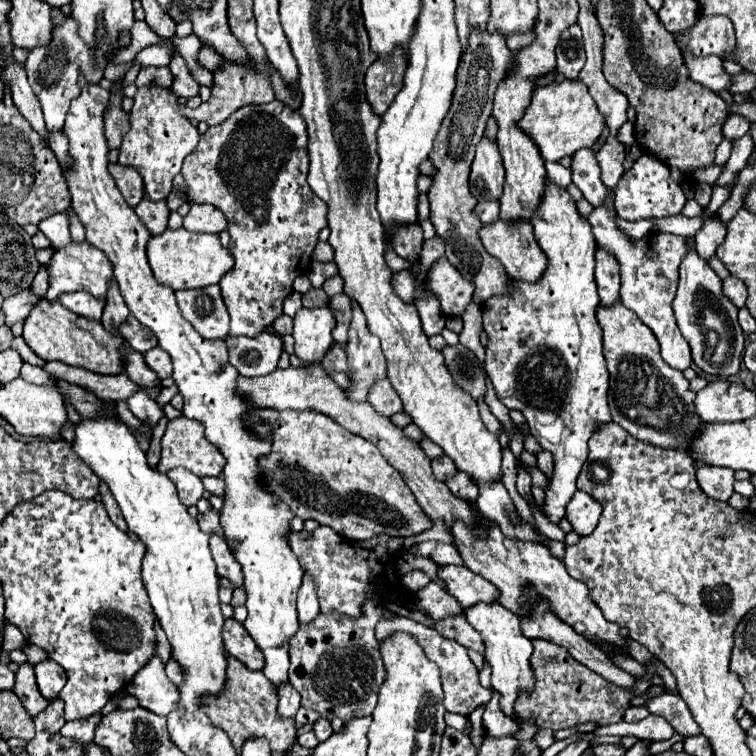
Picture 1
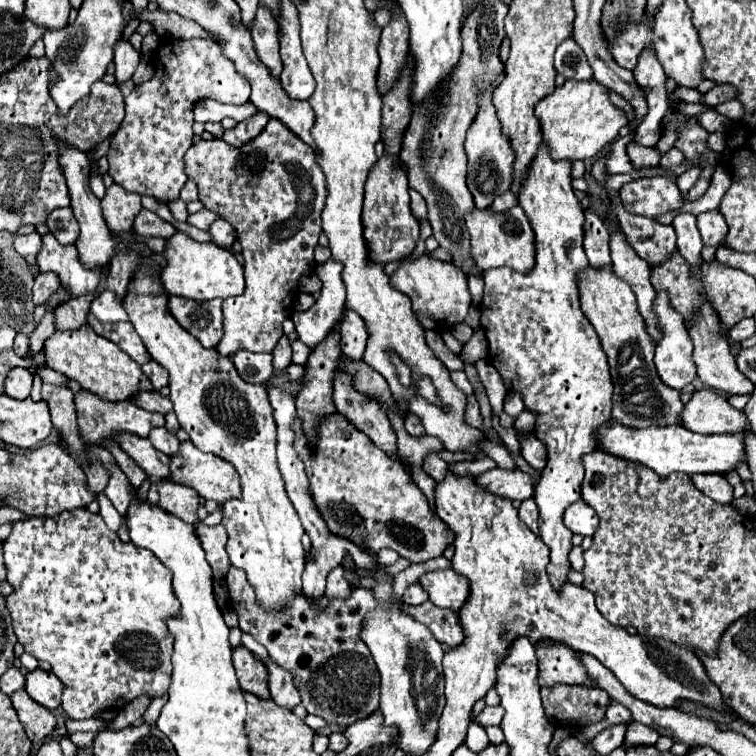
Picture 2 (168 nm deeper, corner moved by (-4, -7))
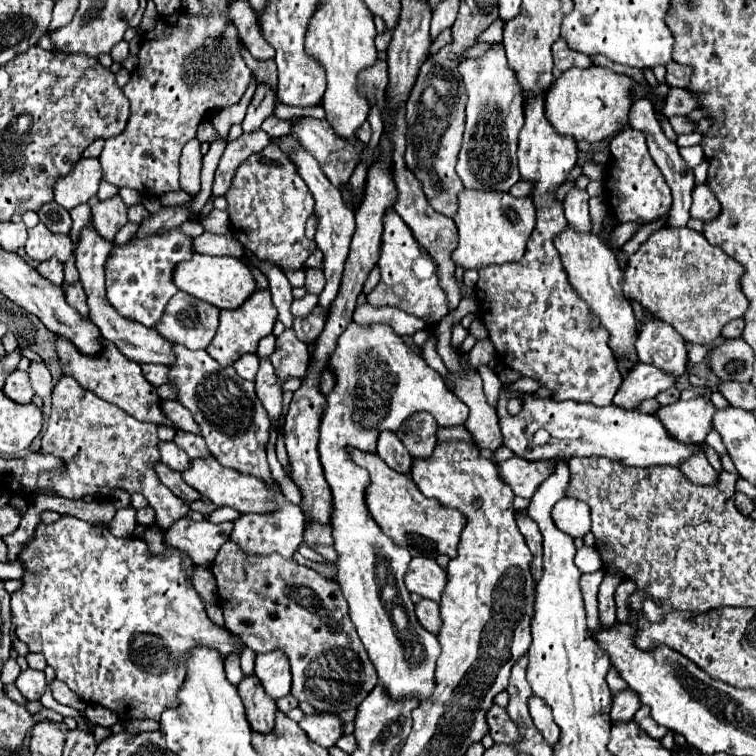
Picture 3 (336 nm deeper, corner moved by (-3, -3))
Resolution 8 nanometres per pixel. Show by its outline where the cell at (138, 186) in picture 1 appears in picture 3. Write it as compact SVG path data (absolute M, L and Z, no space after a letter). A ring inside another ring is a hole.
M115 195L107 201L99 201L95 207L91 207L91 225L107 241L113 241L117 231L127 221L129 221L127 219L127 205L123 203L123 199L119 195Z

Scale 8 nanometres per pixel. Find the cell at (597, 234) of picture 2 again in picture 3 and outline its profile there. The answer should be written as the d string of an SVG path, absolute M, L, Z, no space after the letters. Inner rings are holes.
M573 187L563 201L563 209L565 209L565 219L569 223L569 227L573 227L579 233L591 233L591 221L589 221L589 195L587 191L581 191L577 187Z

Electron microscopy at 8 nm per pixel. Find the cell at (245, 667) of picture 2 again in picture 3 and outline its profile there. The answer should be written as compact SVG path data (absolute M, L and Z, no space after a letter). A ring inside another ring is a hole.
M255 675L253 677L243 677L237 691L239 691L239 697L245 705L245 713L247 713L247 721L251 725L251 729L261 731L261 733L271 731L271 727L275 725L277 705L263 691L263 687L259 685L259 679Z

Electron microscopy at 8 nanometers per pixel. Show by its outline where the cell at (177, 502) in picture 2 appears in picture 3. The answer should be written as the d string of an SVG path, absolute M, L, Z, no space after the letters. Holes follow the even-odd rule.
M63 375L53 387L51 417L47 423L47 431L41 437L41 449L39 449L39 453L49 453L59 457L63 461L63 467L55 471L39 473L39 489L51 491L53 495L65 497L65 499L83 499L85 495L93 495L95 499L105 499L105 493L109 493L111 489L123 489L129 495L141 493L149 501L149 505L155 509L157 525L167 529L173 521L189 513L189 505L177 499L155 475L155 447L157 445L159 445L159 437L157 437L157 427L153 423L141 423L133 419L119 407L99 399L95 393L81 387L73 377Z

